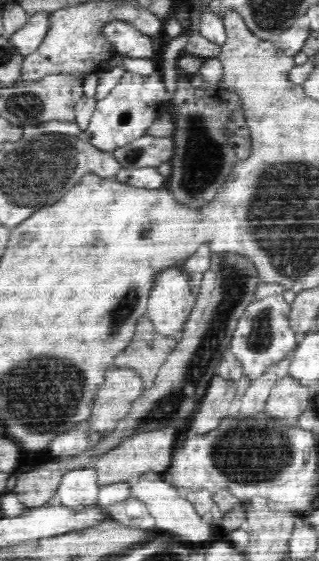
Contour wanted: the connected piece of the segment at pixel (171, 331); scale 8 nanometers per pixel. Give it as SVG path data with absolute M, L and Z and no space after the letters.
M169 267L169 272L157 275L148 298L145 315L154 324L155 331L163 336L173 337L183 330L196 303L183 273L182 269Z

